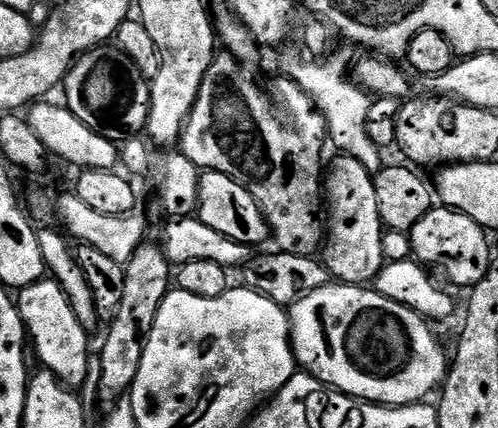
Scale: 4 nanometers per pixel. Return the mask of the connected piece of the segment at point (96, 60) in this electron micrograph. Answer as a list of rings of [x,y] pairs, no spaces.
[[[104,45],[83,52],[71,66],[65,80],[66,87],[65,106],[98,135],[112,141],[126,141],[146,132],[151,112],[151,83],[118,46]]]

